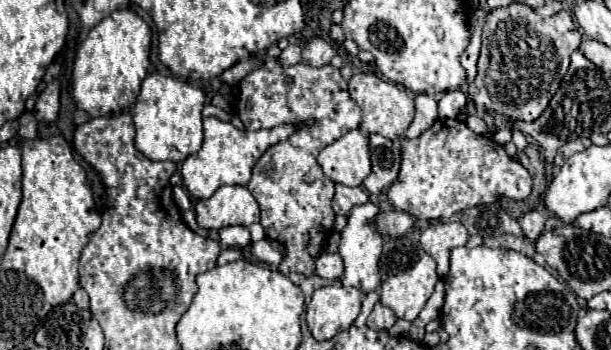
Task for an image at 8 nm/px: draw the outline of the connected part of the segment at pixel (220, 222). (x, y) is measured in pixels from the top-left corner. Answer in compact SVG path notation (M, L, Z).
M221 186L211 198L195 204L195 218L207 230L249 226L259 222L259 204L245 186Z

